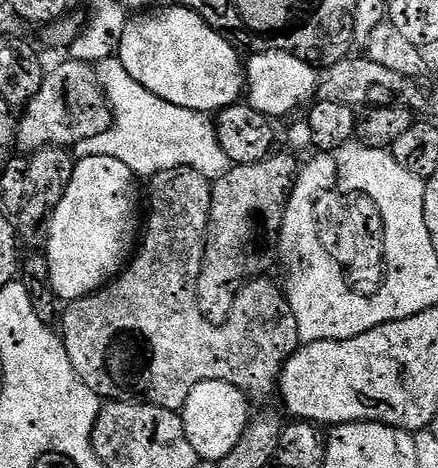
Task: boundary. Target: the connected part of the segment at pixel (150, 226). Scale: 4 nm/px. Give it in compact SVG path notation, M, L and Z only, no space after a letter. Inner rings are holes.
M173 168L172 170L164 170L160 174L149 177L148 184L150 184L150 217L147 220L145 217L144 231L141 233L140 243L136 248L136 255L110 283L99 288L97 292L93 292L91 296L85 296L79 300L71 300L63 307L66 309L62 312L60 335L64 346L68 350L68 358L72 358L72 366L76 370L76 374L82 379L84 386L88 386L88 390L92 390L96 395L101 396L103 401L129 400L131 402L145 402L152 406L167 408L173 412L178 412L186 405L188 394L200 382L204 382L205 380L224 380L227 379L227 376L230 384L239 388L241 392L245 392L251 401L257 402L257 400L264 399L273 388L275 391L279 387L282 367L286 365L291 354L297 352L300 347L296 314L293 313L285 291L279 285L277 288L270 281L270 278L255 278L250 283L245 284L240 290L240 294L236 298L236 306L232 310L232 314L226 319L225 324L208 322L204 318L204 314L198 312L196 286L199 284L198 279L200 278L206 227L210 221L210 203L212 202L212 194L210 193L212 187L211 181L207 180L204 174L200 174L191 168ZM225 356L230 356L231 374L226 373Z

